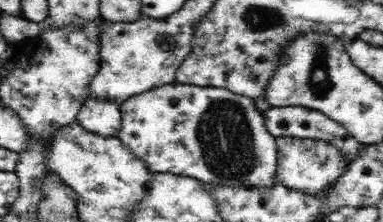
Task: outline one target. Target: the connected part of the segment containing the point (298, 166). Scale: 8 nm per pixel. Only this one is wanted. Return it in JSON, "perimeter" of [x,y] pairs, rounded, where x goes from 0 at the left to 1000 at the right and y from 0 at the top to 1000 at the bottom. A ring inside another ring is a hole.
{"perimeter":[[[760,613],[721,622],[723,671],[723,815],[749,847],[775,851],[786,865],[828,887],[843,905],[859,847],[906,770],[906,725],[890,680],[854,635],[828,626],[778,626]]]}

